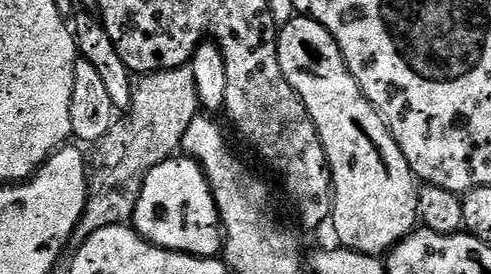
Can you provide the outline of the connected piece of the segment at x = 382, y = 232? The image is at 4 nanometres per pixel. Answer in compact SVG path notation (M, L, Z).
M295 16L281 26L279 63L285 80L289 80L317 128L331 169L333 197L329 226L335 229L335 234L339 237L338 245L342 249L356 250L362 254L386 255L392 246L416 229L419 222L419 186L397 140L393 140L389 128L383 123L383 117L377 112L377 108L373 108L373 104L349 72L334 36L317 20Z

